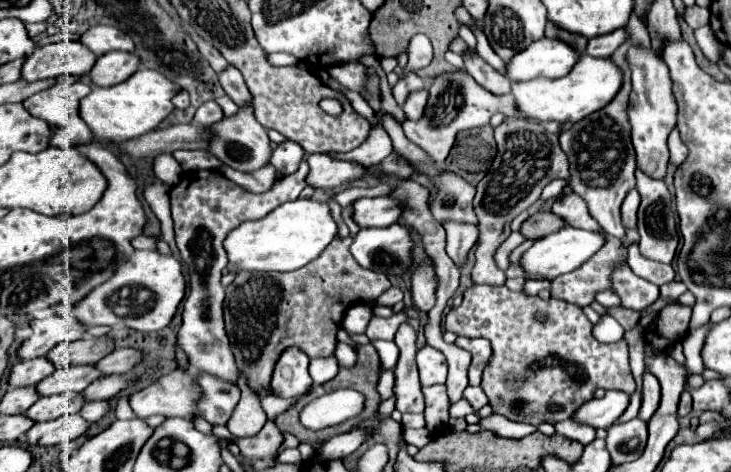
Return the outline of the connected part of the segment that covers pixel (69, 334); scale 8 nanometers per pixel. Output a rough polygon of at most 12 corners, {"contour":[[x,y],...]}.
{"contour":[[74,316],[32,320],[34,334],[18,350],[22,360],[46,356],[60,342],[80,340]]}

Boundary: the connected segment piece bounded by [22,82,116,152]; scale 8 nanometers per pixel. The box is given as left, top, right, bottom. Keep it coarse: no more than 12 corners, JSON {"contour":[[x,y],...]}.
{"contour":[[64,84],[24,100],[24,108],[50,124],[70,128],[78,144],[112,140],[98,140],[80,118],[80,100],[90,86]]}

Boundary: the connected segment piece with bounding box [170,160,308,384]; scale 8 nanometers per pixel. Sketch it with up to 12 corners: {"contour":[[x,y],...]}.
{"contour":[[308,162],[264,194],[218,170],[170,190],[192,288],[178,346],[238,384],[222,320],[224,236],[296,200]]}

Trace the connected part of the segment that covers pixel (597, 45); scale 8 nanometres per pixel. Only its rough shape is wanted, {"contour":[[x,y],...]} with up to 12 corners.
{"contour":[[626,28],[588,40],[590,56],[612,56],[630,38]]}

